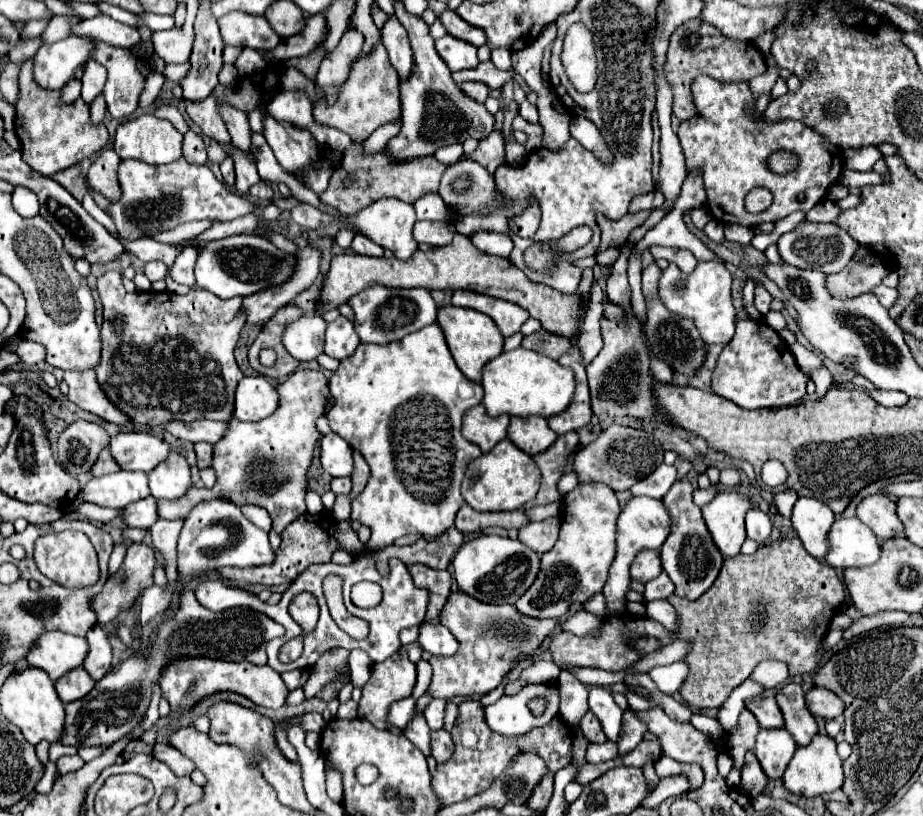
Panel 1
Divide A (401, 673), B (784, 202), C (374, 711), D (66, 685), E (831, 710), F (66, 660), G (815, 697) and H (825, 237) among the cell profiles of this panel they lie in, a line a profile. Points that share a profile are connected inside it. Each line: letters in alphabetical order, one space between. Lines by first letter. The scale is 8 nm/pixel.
A C
B
D
E G
F
H

